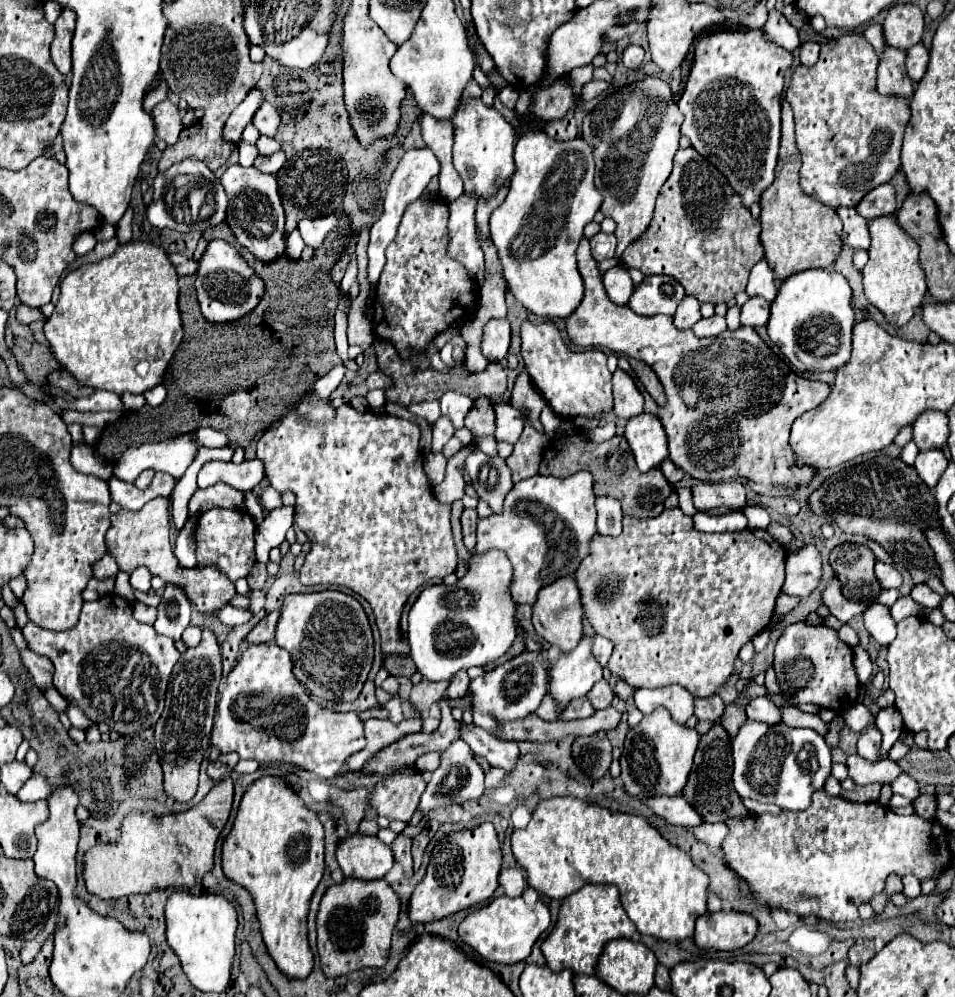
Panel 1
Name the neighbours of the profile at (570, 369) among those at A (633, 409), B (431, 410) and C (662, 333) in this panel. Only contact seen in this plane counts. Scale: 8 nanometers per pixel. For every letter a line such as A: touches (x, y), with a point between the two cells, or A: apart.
A: touches (611, 390)
B: apart
C: touches (595, 347)

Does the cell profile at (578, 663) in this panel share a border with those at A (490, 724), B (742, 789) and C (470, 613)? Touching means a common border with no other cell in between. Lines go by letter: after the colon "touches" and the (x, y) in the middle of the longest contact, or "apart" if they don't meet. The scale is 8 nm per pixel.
A: apart
B: apart
C: apart

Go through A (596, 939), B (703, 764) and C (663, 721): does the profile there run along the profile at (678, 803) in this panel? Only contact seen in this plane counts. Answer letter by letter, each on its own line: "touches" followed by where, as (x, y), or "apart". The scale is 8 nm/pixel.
A: apart
B: touches (693, 808)
C: touches (662, 795)

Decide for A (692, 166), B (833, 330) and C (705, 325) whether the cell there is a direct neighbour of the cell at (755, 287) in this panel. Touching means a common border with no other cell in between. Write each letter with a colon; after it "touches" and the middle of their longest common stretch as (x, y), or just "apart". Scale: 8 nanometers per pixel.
A: touches (750, 272)
B: touches (776, 294)
C: apart

